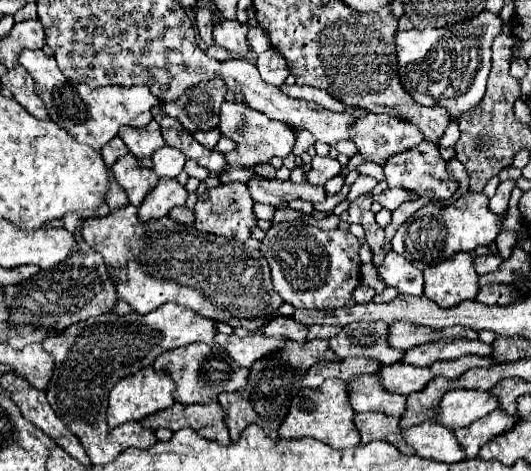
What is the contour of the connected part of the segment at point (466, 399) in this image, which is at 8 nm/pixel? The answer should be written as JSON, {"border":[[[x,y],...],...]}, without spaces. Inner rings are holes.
{"border":[[[457,389],[457,391],[447,393],[439,401],[437,413],[431,421],[455,431],[457,427],[465,427],[465,425],[473,423],[475,419],[485,417],[487,413],[495,411],[497,407],[499,407],[497,397],[487,395],[485,391]]]}

